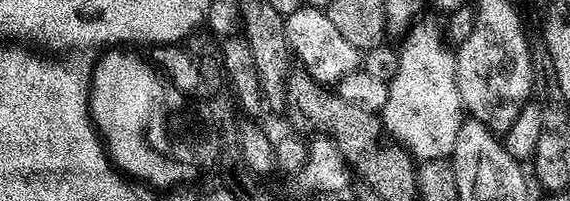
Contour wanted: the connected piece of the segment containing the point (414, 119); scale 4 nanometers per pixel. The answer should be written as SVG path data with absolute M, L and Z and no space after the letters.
M417 18L407 28L408 36L404 44L398 47L399 61L397 75L388 83L389 96L386 97L385 107L382 110L384 129L394 136L397 141L420 161L425 159L442 159L451 156L454 149L454 140L458 138L458 129L466 118L464 103L458 93L456 80L456 57L453 48L444 44L444 35L440 27L432 19Z

